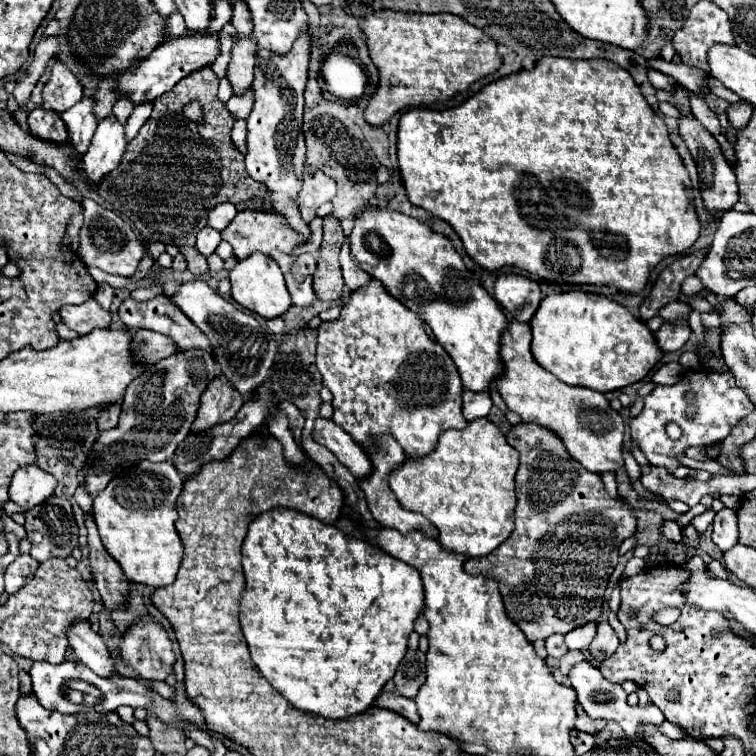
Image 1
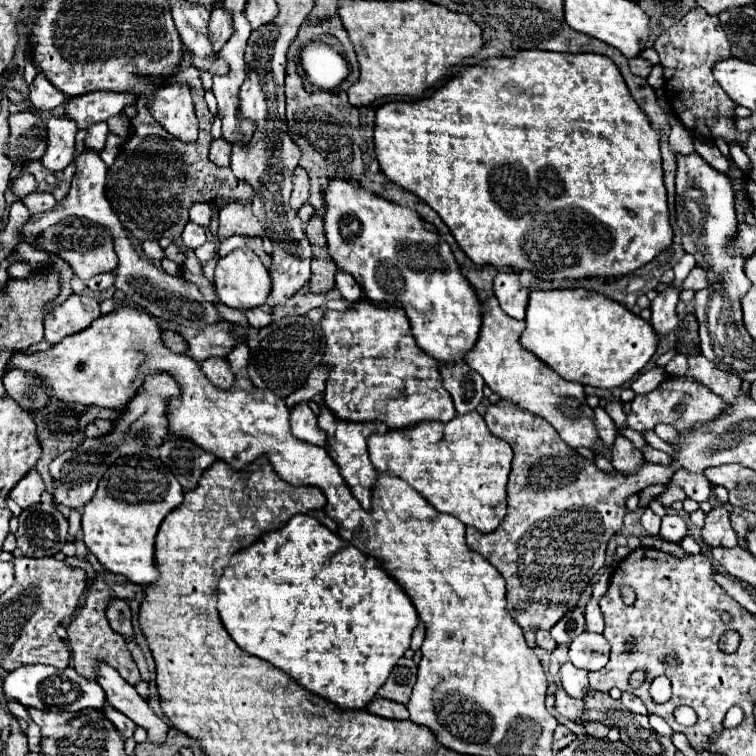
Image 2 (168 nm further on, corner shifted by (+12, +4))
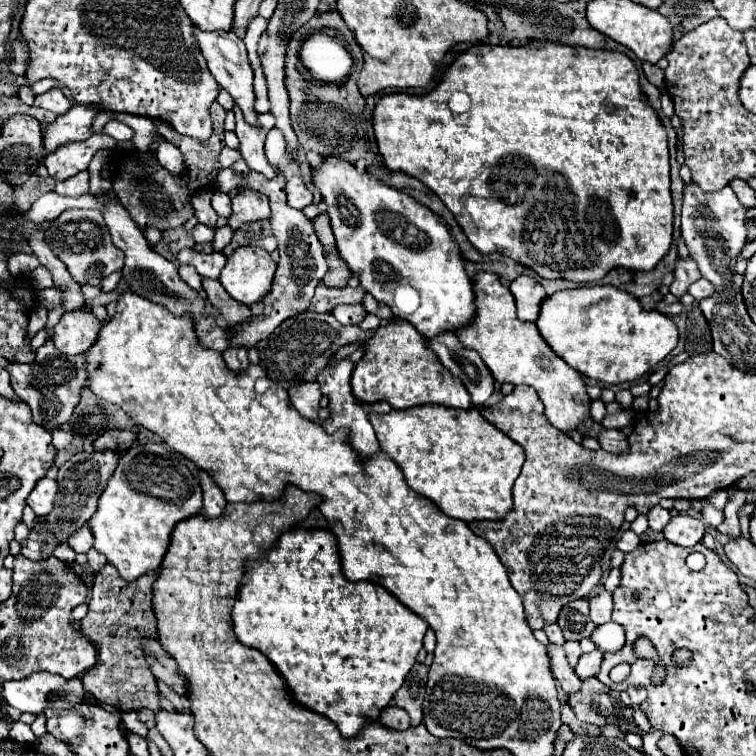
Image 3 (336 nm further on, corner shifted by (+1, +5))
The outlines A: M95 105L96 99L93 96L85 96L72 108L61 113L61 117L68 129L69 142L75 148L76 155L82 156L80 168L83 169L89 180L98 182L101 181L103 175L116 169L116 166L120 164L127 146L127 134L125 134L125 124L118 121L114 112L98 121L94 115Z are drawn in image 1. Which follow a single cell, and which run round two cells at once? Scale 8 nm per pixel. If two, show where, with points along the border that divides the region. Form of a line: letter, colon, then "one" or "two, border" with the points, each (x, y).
A: two, border (98, 121), (90, 139), (83, 156)

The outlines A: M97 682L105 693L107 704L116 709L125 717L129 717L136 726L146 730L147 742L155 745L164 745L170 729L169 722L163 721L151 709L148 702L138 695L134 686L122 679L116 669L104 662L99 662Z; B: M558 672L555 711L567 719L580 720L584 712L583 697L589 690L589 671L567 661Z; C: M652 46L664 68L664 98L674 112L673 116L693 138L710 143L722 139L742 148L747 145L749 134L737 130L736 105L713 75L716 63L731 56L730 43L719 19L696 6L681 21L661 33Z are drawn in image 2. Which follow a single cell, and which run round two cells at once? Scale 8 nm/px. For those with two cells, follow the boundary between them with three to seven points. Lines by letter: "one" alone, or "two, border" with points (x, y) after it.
A: one
B: two, border (557, 681), (571, 696), (581, 700)
C: one

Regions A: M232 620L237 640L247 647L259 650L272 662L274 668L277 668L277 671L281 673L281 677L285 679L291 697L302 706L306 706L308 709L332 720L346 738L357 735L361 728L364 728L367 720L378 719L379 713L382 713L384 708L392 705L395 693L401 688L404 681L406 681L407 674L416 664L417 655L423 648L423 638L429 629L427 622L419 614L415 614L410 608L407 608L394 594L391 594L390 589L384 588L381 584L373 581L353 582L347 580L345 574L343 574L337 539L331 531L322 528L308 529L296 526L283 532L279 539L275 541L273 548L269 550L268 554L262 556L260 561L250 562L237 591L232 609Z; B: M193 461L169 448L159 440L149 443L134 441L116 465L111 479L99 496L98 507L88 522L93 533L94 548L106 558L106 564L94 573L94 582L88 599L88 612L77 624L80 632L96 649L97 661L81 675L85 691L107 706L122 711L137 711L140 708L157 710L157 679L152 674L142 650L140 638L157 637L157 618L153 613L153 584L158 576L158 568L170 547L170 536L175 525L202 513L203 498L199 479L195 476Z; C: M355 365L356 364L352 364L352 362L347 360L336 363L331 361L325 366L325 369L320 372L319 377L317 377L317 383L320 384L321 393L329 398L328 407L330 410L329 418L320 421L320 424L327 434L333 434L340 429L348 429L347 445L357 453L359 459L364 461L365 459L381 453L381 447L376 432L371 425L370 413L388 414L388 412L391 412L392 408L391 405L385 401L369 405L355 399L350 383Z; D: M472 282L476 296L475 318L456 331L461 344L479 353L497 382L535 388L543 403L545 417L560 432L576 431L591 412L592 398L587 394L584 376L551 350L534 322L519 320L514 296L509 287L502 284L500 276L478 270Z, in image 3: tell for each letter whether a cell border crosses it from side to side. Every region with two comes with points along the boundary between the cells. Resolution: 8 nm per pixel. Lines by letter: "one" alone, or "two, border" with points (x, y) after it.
A: one
B: two, border (107, 563), (126, 581), (133, 581), (153, 570), (156, 572)
C: one
D: one

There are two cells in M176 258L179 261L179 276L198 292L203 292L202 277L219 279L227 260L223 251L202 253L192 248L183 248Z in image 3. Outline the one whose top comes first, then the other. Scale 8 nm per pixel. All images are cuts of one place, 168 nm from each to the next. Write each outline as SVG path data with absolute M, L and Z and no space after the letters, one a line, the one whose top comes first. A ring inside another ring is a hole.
M183 248L176 256L179 265L191 265L199 275L208 279L219 279L227 256L221 252L202 253L192 248Z
M179 265L178 274L191 288L195 288L198 292L203 292L202 276L199 275L199 272L194 267L191 267L191 265Z

